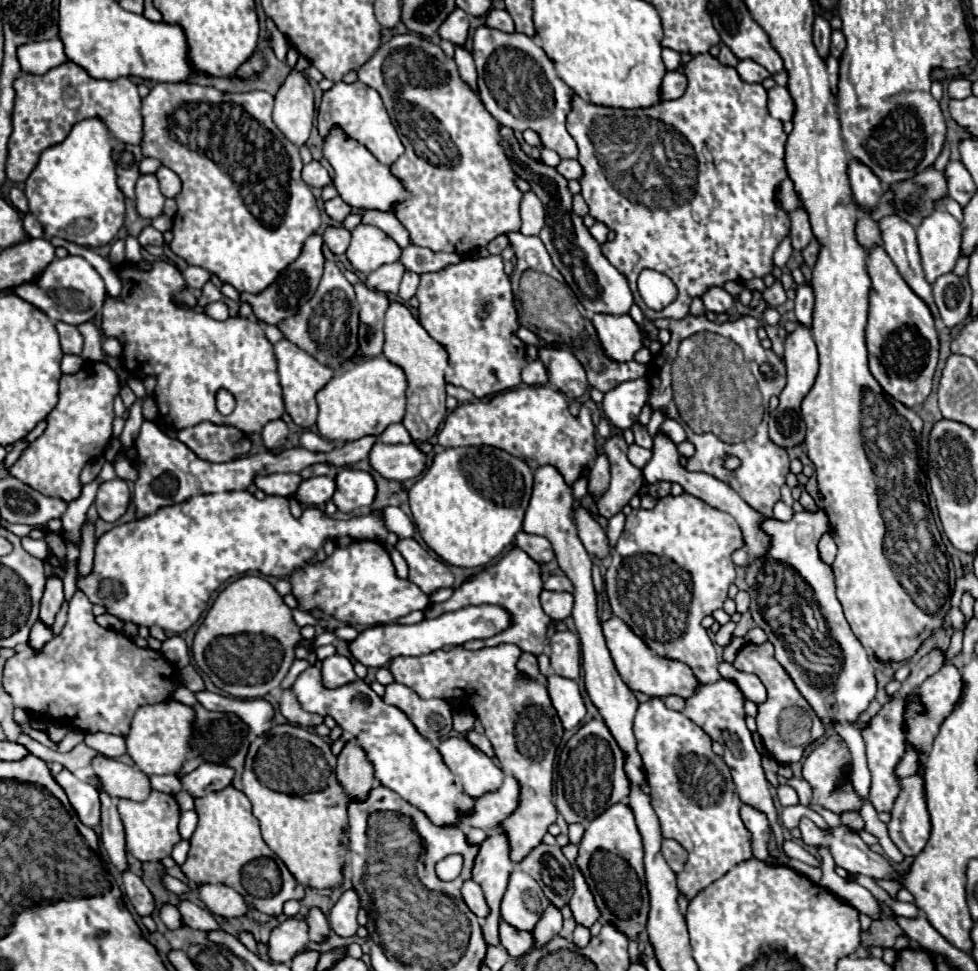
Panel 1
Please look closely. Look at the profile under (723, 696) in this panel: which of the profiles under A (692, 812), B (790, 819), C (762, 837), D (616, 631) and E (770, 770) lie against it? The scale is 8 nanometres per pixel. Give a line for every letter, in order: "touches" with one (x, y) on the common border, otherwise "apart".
A: touches (733, 781)
B: touches (780, 821)
C: touches (761, 812)
D: touches (693, 693)
E: touches (764, 771)

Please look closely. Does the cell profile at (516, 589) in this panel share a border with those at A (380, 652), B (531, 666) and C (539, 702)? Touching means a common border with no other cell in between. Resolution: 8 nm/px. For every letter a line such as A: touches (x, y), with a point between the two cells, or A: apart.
A: touches (477, 605)
B: touches (530, 653)
C: touches (493, 646)

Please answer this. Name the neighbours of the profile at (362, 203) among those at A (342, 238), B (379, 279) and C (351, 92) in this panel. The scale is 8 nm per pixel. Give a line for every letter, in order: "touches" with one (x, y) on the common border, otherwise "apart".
A: apart
B: apart
C: touches (358, 142)

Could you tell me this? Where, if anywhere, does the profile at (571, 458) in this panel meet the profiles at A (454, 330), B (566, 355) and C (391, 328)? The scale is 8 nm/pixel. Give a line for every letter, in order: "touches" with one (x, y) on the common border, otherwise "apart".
A: touches (497, 393)
B: touches (559, 391)
C: touches (444, 420)

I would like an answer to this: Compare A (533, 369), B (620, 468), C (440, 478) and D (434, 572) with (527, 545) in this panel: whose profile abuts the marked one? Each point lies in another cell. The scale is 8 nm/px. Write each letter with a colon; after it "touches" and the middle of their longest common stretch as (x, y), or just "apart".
A: apart
B: apart
C: touches (516, 536)
D: apart

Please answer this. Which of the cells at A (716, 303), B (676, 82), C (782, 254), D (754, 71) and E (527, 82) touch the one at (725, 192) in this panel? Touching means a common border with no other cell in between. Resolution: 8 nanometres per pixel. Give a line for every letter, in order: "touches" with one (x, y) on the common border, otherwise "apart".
A: touches (711, 288)
B: touches (685, 89)
C: touches (775, 250)
D: touches (744, 80)
E: touches (567, 129)

